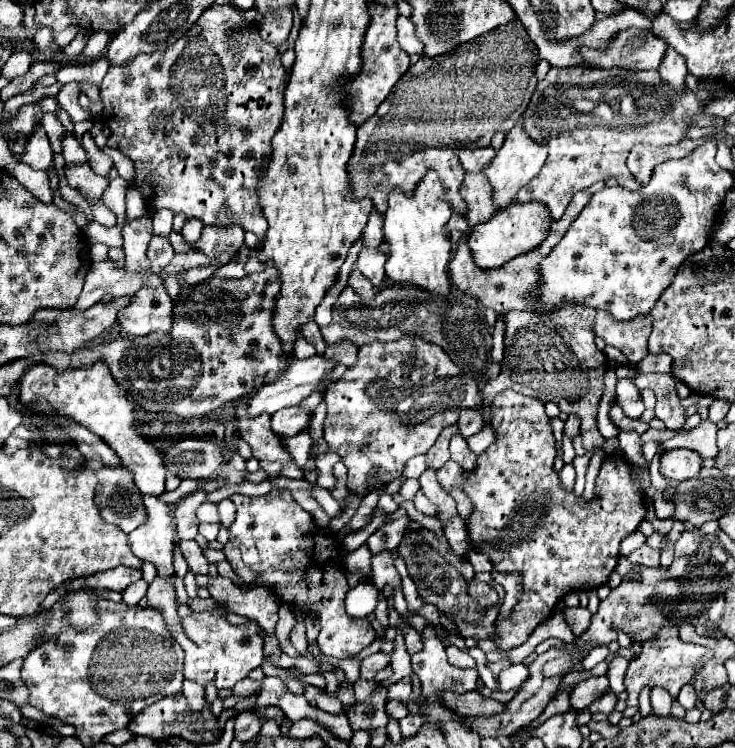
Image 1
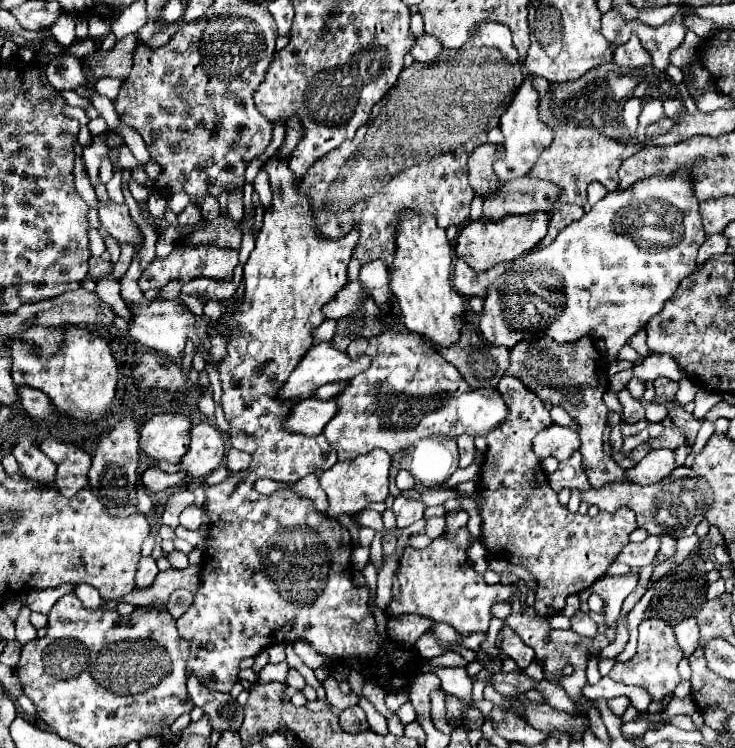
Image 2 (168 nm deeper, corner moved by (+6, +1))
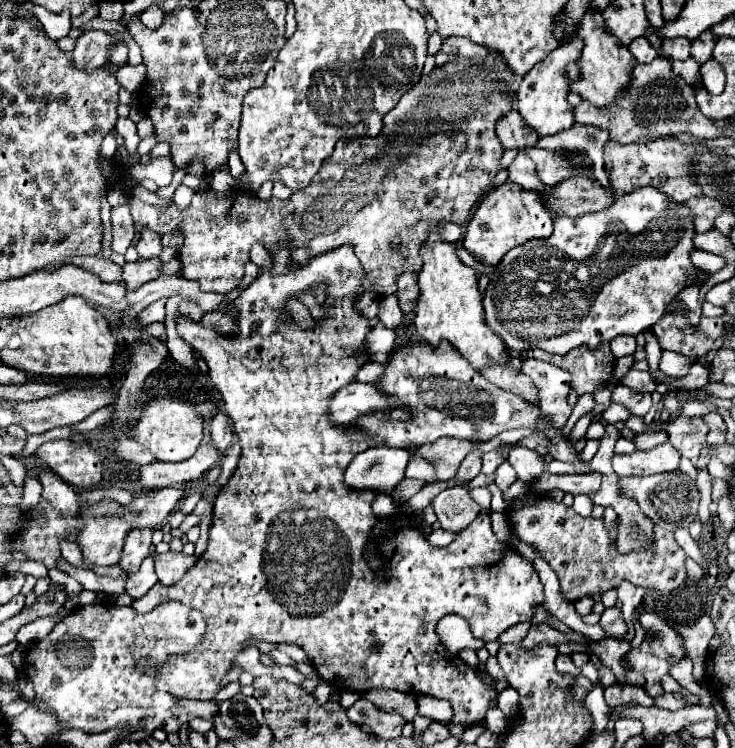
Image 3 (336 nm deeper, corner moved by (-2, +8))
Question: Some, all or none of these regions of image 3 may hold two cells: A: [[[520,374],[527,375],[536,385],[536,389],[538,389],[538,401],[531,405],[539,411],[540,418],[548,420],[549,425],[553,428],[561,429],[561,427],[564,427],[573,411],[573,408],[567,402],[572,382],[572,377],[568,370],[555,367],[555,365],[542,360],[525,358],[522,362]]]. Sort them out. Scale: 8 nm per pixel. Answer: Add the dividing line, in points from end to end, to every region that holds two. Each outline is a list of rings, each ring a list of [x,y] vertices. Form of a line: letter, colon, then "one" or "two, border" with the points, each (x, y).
A: one

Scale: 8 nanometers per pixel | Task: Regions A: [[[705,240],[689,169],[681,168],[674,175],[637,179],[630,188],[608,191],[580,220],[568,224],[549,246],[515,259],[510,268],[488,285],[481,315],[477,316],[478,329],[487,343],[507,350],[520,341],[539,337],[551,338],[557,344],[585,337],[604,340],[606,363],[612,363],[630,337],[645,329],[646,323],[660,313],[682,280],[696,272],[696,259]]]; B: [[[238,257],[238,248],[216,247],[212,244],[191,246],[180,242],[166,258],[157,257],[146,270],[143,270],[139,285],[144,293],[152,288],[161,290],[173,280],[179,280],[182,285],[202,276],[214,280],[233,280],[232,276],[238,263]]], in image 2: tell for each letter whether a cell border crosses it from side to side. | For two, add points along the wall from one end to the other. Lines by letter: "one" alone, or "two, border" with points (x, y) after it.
A: one
B: one

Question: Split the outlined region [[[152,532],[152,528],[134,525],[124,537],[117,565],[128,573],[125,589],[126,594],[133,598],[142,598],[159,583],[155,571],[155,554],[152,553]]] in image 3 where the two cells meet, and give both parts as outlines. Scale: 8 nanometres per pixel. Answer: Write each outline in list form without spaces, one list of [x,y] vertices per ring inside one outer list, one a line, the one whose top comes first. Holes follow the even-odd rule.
[[[135,525],[126,532],[117,565],[128,576],[135,576],[142,561],[152,553],[152,532],[152,528],[139,528]]]
[[[151,553],[142,563],[135,576],[128,576],[125,579],[126,594],[133,598],[142,598],[148,591],[159,583],[157,573],[155,571],[155,554]]]

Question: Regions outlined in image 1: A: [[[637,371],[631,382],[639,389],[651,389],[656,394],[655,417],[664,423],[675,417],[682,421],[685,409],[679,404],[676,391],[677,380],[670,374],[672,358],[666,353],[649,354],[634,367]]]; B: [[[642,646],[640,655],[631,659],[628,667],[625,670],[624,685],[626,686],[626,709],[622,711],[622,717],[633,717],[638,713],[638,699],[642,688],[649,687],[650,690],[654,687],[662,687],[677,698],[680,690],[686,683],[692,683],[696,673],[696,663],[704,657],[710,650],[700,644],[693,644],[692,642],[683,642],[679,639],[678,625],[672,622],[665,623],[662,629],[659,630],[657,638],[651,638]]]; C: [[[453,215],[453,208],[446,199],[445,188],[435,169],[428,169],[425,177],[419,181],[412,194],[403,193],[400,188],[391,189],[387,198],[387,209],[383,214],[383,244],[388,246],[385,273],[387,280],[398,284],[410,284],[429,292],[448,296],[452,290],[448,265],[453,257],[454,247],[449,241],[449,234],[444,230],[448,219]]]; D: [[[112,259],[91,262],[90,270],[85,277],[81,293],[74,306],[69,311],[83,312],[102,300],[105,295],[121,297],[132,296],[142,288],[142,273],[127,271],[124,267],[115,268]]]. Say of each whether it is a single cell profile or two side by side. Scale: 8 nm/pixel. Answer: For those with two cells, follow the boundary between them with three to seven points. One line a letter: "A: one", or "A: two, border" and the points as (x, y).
A: two, border (637, 373), (664, 372), (669, 374)
B: one
C: one
D: one

